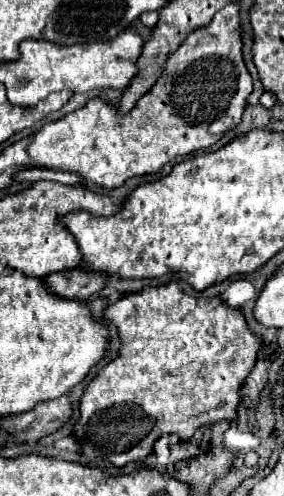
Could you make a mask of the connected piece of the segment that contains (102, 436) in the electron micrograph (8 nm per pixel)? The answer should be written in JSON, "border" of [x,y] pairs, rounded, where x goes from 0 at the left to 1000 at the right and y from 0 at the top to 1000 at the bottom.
{"border":[[[602,569],[419,601],[370,621],[363,641],[412,661],[426,702],[306,774],[278,806],[278,847],[257,855],[257,879],[285,891],[285,919],[306,935],[342,935],[349,923],[405,944],[433,944],[454,931],[489,935],[539,911],[539,891],[574,875],[630,875],[637,887],[665,887],[701,859],[827,843],[842,782],[891,742],[919,698],[919,685],[870,665],[842,625],[799,621],[771,601],[651,597],[630,573]]]}

